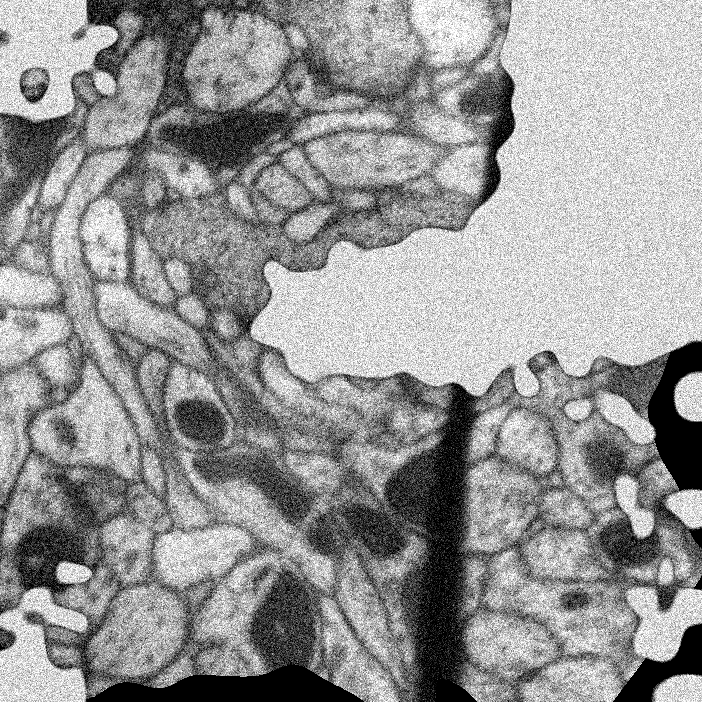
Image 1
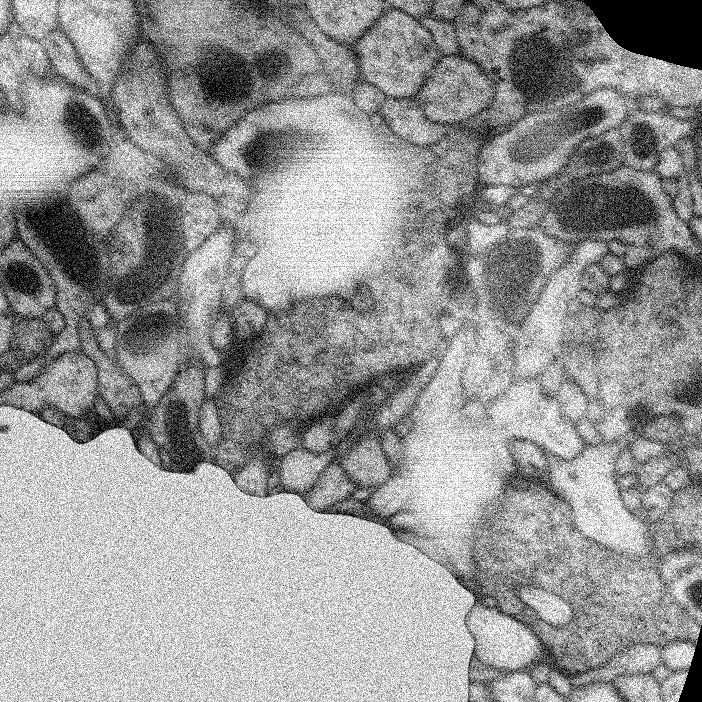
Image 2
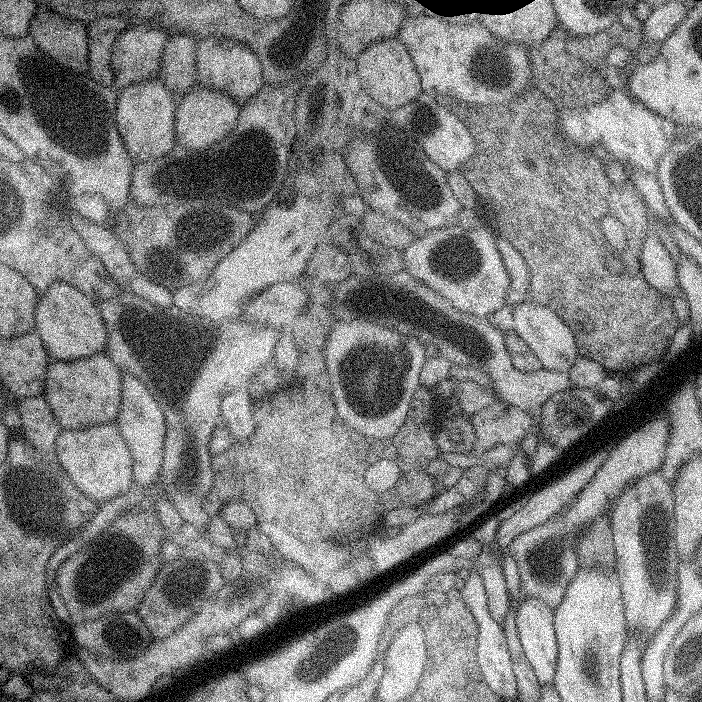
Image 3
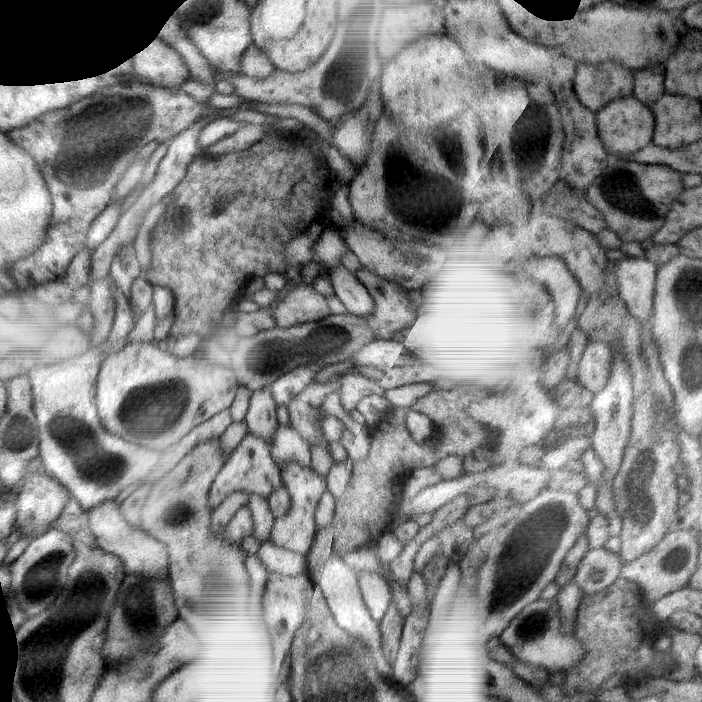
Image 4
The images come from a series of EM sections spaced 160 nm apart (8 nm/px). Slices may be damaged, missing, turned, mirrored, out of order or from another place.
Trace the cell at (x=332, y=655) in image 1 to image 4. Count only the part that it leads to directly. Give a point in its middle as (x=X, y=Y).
(x=626, y=126)

